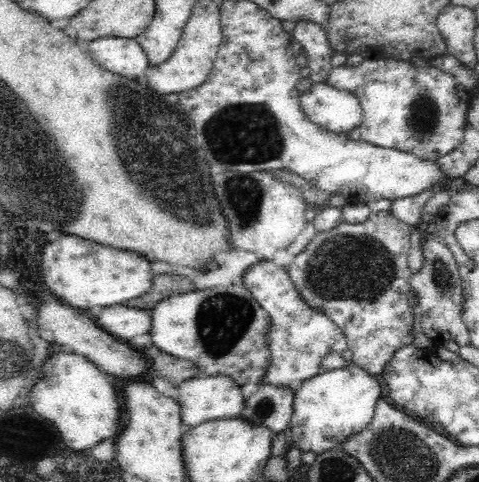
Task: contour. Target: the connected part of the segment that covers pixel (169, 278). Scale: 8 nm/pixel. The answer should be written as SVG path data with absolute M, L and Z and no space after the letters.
M156 274L152 278L151 290L148 290L147 294L142 294L125 302L125 306L151 310L163 298L169 298L173 294L183 294L189 290L193 290L193 284L184 275Z

